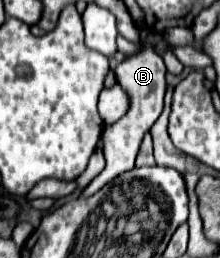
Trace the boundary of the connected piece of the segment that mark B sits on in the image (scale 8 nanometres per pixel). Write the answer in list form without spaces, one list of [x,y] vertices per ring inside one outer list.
[[[151,34],[147,36],[145,40],[145,50],[137,56],[131,56],[127,58],[123,64],[117,66],[115,70],[115,76],[117,76],[117,82],[127,90],[129,98],[131,98],[131,106],[129,106],[129,112],[115,124],[107,126],[105,132],[103,132],[103,152],[105,152],[105,160],[107,160],[107,166],[105,170],[83,190],[81,198],[87,198],[87,196],[93,196],[95,190],[101,190],[105,184],[109,184],[113,178],[117,178],[119,174],[123,172],[129,172],[135,168],[135,158],[139,154],[139,148],[141,148],[141,142],[143,142],[143,136],[151,130],[151,126],[157,122],[161,110],[163,110],[163,96],[165,96],[165,77],[167,69],[163,58],[159,54],[155,54],[153,50],[153,44],[155,40],[159,40],[159,34]]]

